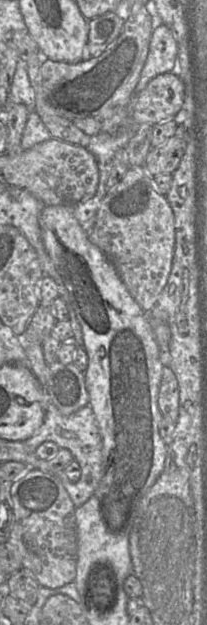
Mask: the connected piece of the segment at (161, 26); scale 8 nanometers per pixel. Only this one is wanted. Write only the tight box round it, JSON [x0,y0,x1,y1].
[130,23,178,101]

